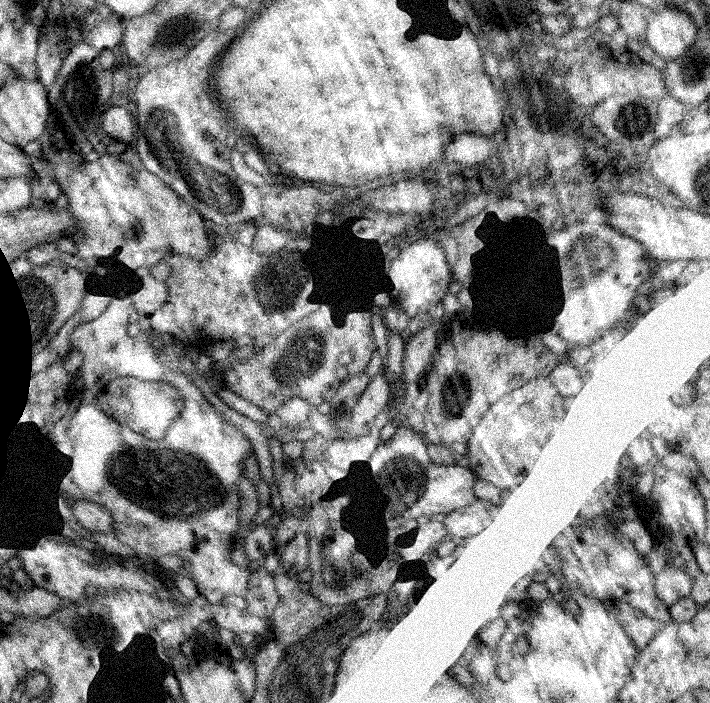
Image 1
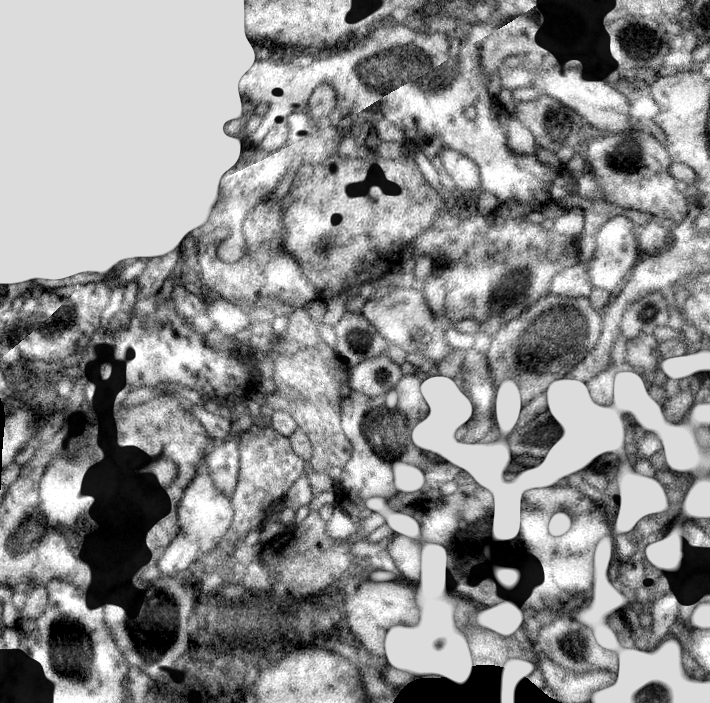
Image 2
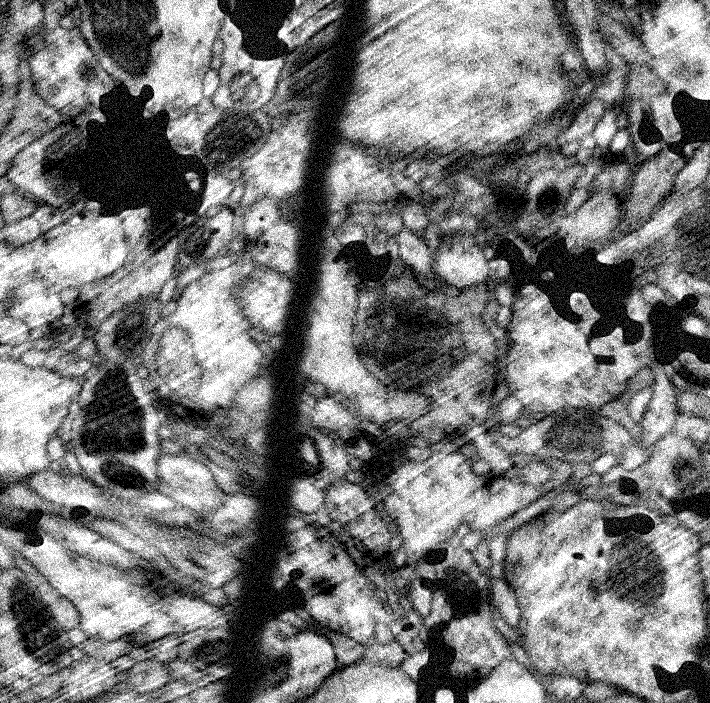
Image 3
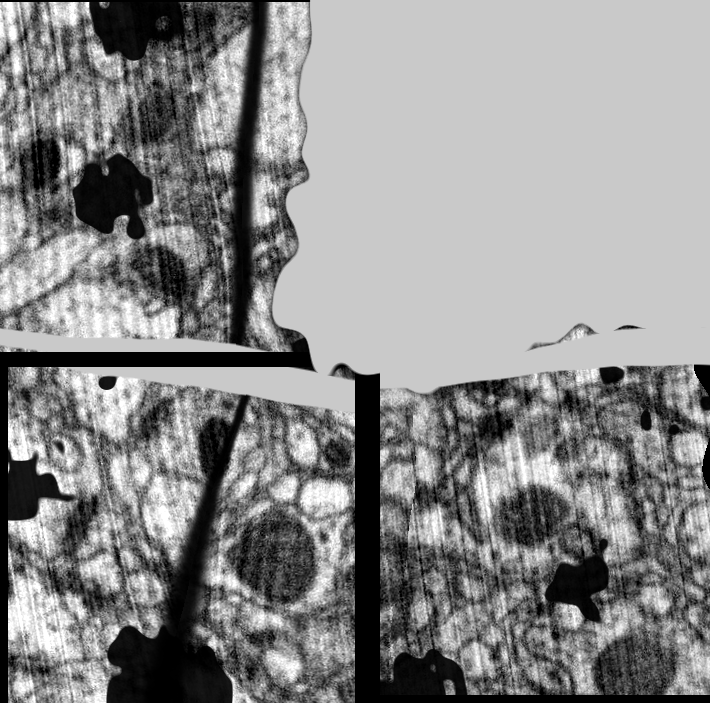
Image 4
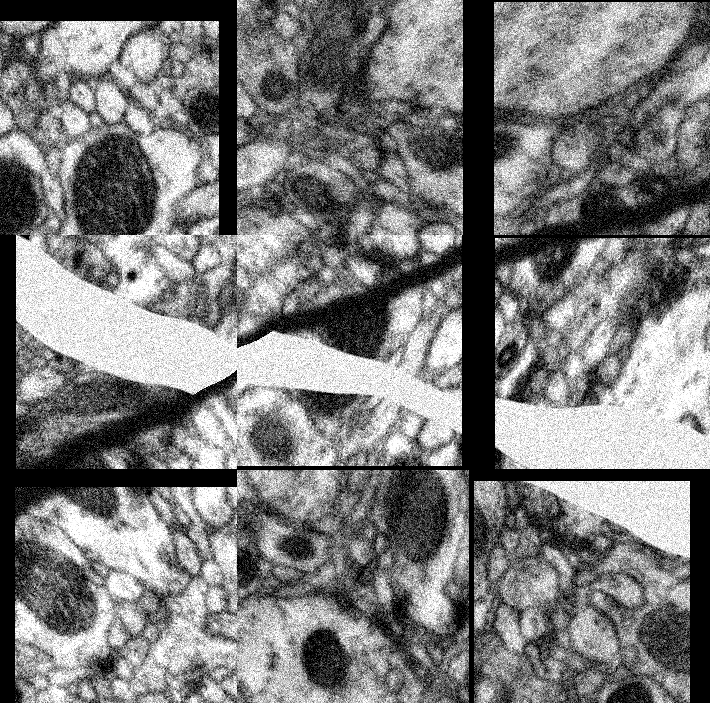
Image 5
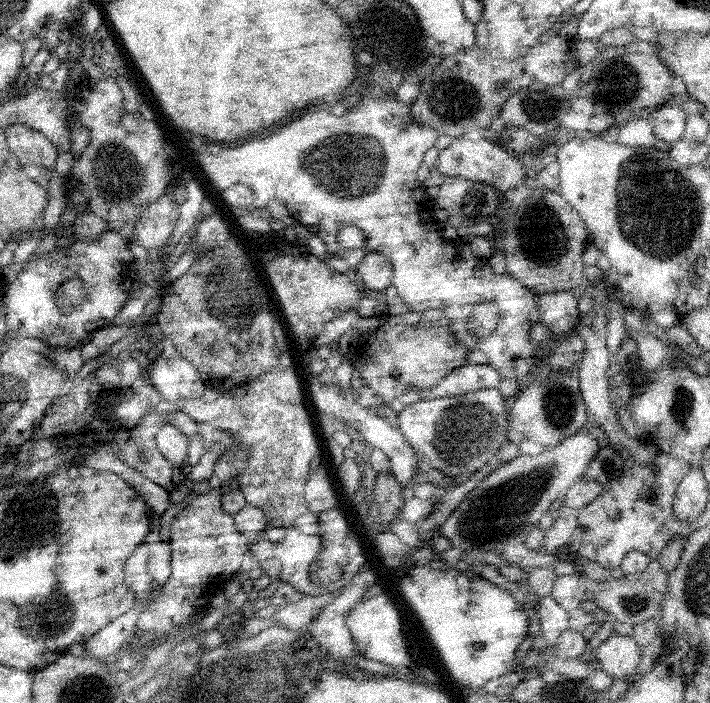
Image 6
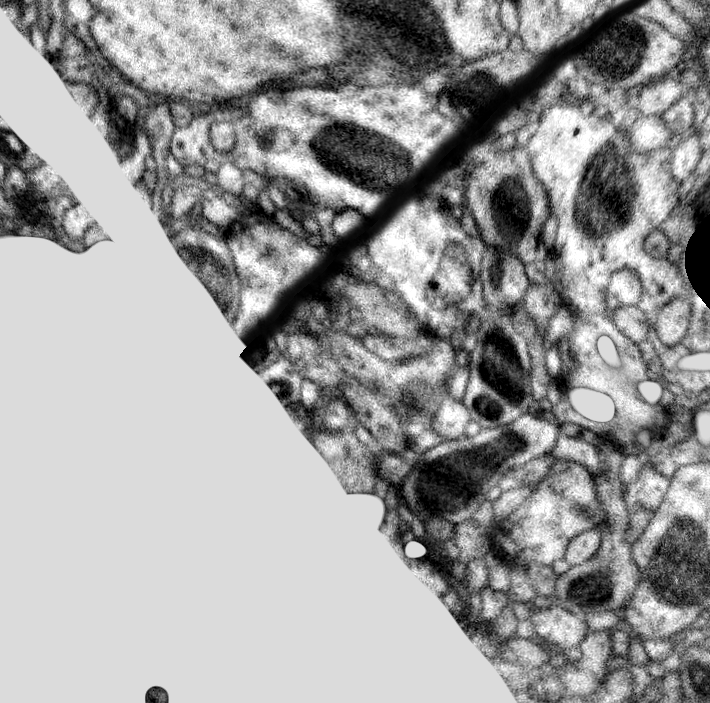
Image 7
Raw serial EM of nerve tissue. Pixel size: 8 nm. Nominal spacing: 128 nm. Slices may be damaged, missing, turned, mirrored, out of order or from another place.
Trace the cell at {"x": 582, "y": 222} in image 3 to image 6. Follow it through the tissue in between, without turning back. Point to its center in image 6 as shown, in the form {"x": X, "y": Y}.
{"x": 30, "y": 147}

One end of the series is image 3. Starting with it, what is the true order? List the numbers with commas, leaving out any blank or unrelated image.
3, 7, 6, 2, 5, 4, 1

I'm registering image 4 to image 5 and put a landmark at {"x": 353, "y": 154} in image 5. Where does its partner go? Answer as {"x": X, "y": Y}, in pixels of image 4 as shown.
{"x": 195, "y": 201}

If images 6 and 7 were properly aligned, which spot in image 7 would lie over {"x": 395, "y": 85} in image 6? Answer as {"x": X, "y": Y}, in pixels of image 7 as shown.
{"x": 421, "y": 87}

